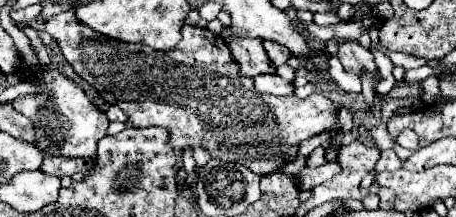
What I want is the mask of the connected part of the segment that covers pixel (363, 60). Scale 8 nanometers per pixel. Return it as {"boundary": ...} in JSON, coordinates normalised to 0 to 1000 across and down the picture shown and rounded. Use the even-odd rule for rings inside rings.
{"boundary":[[[757,189],[743,207],[739,263],[748,272],[757,327],[787,336],[787,300],[805,300],[805,318],[822,318],[822,281],[809,226],[800,226],[787,189]]]}

